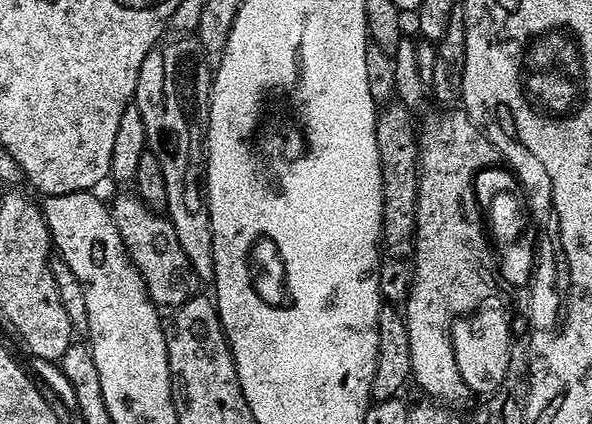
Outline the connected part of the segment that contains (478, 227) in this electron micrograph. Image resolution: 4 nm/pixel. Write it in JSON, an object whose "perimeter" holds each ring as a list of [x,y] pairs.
{"perimeter":[[[439,110],[424,124],[422,121],[418,138],[415,273],[405,301],[411,374],[414,383],[419,383],[431,395],[428,397],[432,401],[459,406],[462,400],[472,399],[473,393],[462,381],[457,368],[451,326],[458,317],[488,303],[491,284],[483,272],[494,273],[497,268],[497,260],[493,250],[491,254],[492,245],[485,231],[481,200],[475,196],[473,183],[477,170],[488,163],[487,151],[490,153],[493,145],[463,110]]]}

